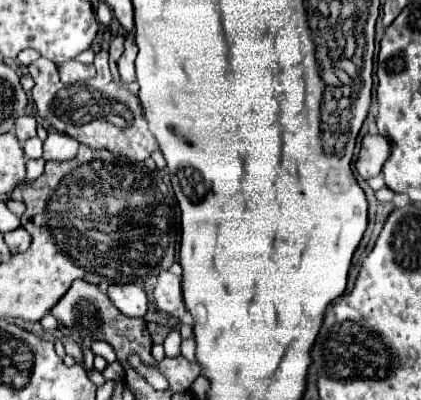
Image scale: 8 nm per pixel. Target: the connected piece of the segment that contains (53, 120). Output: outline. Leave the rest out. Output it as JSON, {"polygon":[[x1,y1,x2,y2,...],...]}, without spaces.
{"polygon":[[100,50,94,58,96,76,86,82,62,84,54,62,46,58,38,58,28,66,30,76,34,78,34,104,36,112,42,120,50,122,60,134,76,138,80,144,88,148,104,148,116,156,122,156,126,162,143,162,158,150,158,142,152,136,142,110,140,100,126,90,122,84,114,84,108,70,108,52]]}

